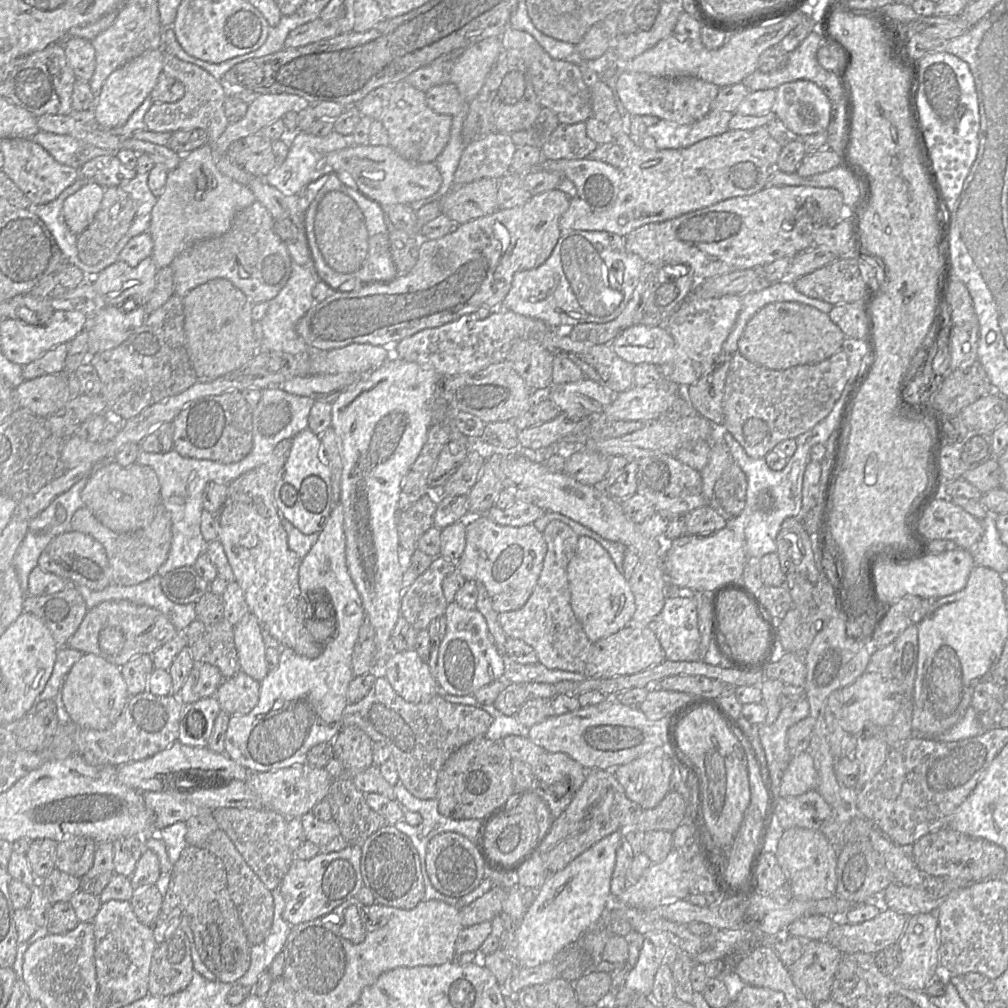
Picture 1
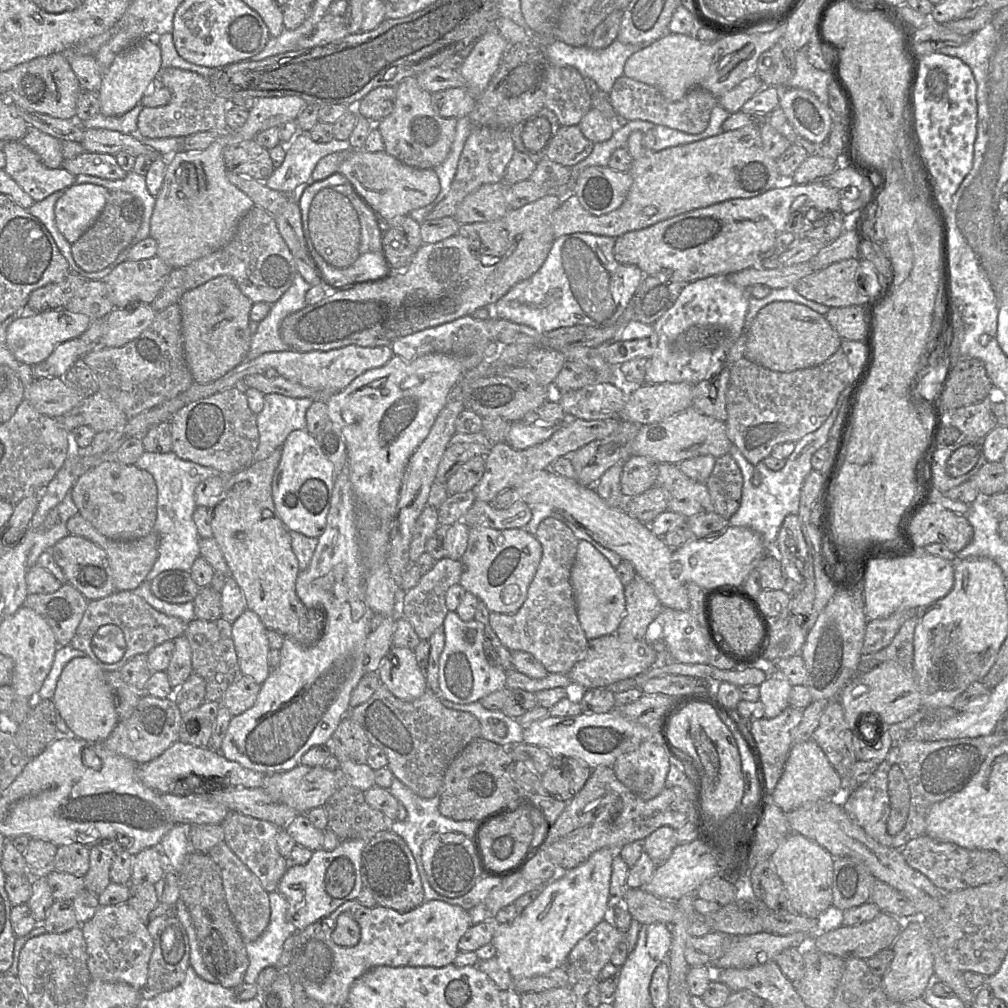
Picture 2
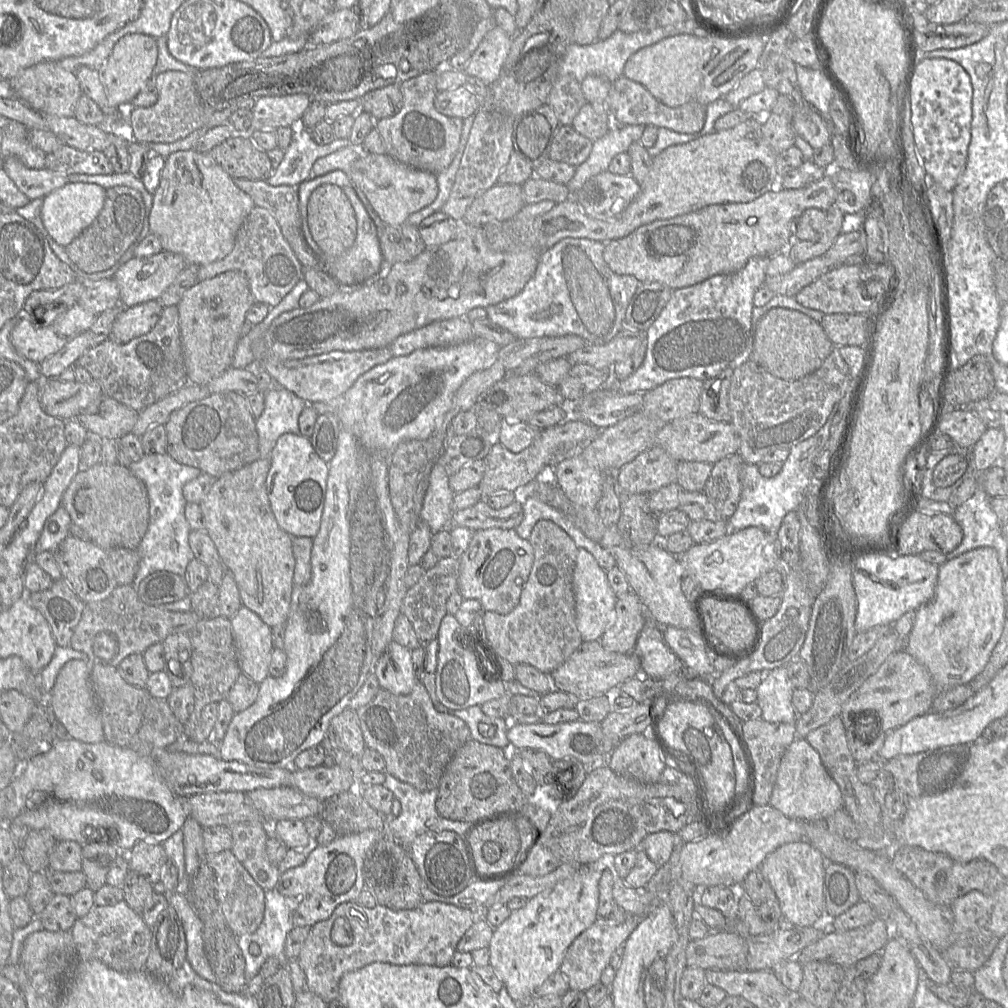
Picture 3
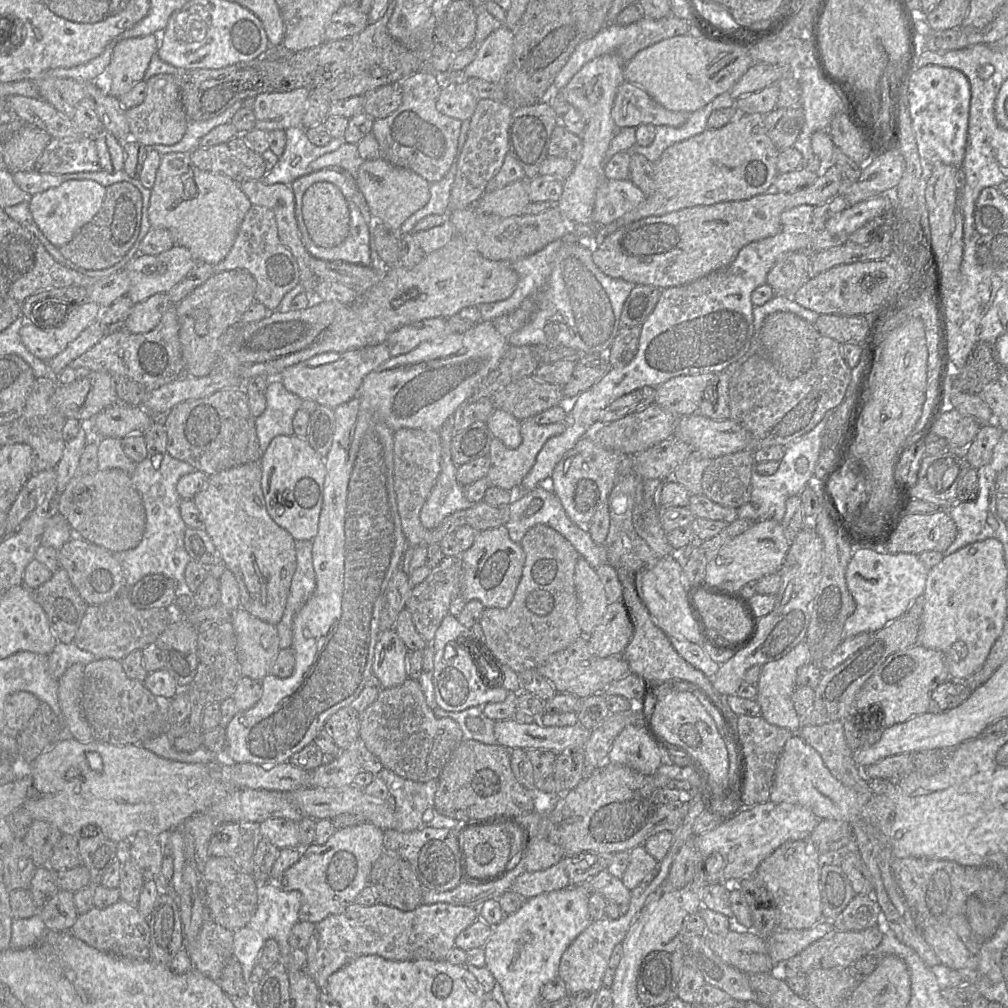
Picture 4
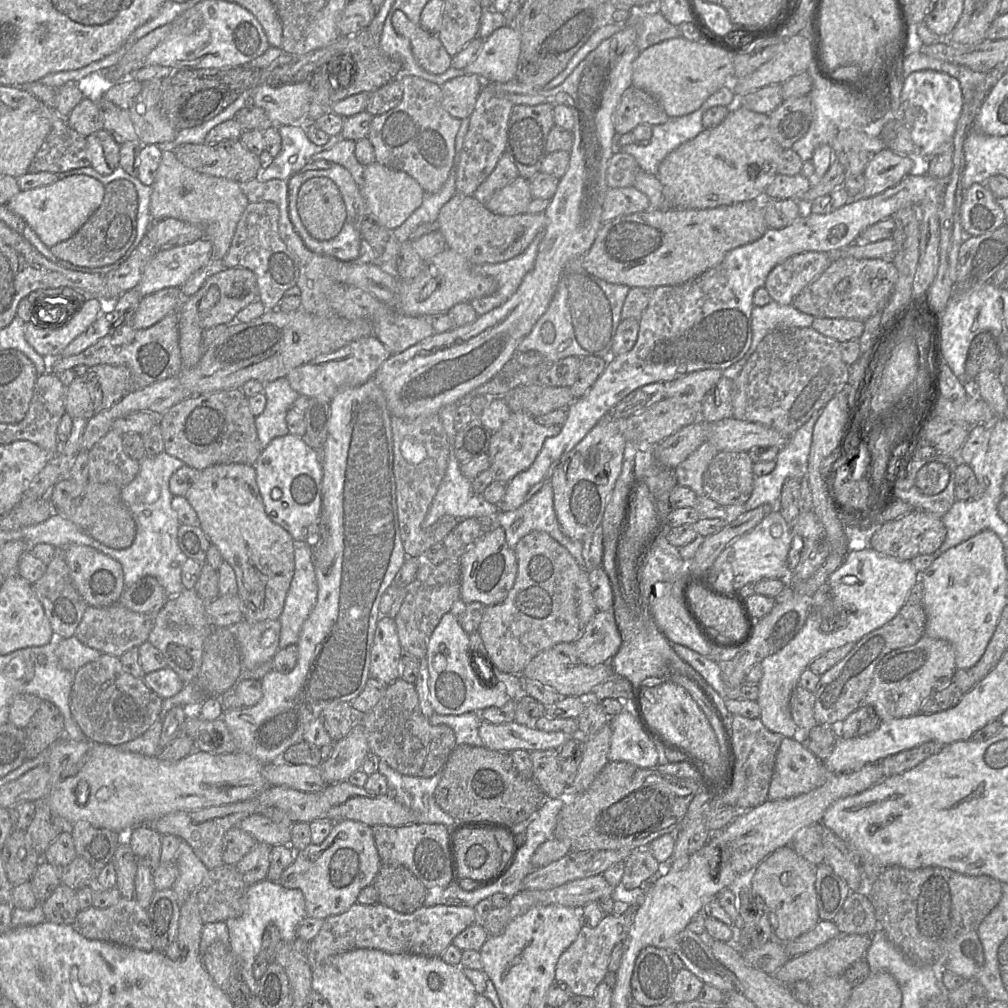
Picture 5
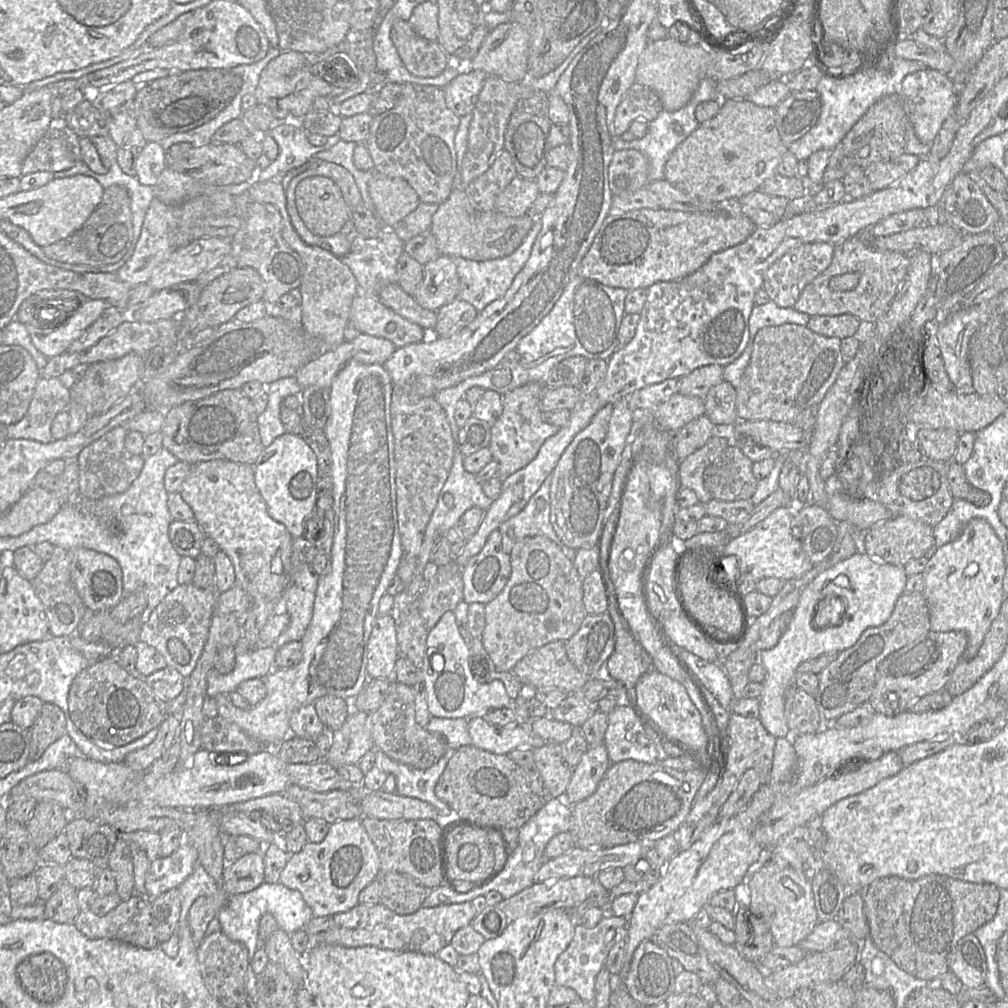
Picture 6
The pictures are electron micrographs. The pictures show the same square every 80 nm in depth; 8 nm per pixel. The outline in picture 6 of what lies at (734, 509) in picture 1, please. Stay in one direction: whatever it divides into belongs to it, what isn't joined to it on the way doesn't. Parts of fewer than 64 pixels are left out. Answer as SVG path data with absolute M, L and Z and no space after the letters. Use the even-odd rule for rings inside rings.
M730 438L729 446L705 469L703 481L712 499L737 501L751 499L757 488L758 480L753 475L753 462Z

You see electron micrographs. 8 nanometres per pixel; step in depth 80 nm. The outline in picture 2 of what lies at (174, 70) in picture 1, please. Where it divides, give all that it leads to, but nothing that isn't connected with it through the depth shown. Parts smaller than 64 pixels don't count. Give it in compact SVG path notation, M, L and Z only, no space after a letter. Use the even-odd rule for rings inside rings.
M175 67L161 69L158 79L171 92L171 99L166 105L144 107L137 118L137 132L149 138L186 137L202 131L224 132L227 130L226 111L230 102L214 93L209 81L204 76L189 70Z

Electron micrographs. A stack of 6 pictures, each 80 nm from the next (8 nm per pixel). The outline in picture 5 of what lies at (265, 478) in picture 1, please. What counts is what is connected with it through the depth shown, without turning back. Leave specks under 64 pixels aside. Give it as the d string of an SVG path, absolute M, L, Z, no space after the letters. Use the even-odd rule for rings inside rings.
M242 463L210 466L200 472L199 478L185 497L196 511L204 534L235 572L237 594L242 602L244 619L253 623L279 619L294 575L297 544L288 531L273 522L266 514L257 485L255 467Z

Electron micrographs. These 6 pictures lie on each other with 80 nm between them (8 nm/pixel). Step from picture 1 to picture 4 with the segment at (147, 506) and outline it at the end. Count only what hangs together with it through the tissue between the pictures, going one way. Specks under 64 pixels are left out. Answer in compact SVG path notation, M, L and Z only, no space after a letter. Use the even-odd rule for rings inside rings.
M120 469L96 470L91 474L74 476L59 497L58 513L65 517L75 535L112 553L137 547L146 527L141 495L134 487L131 475Z

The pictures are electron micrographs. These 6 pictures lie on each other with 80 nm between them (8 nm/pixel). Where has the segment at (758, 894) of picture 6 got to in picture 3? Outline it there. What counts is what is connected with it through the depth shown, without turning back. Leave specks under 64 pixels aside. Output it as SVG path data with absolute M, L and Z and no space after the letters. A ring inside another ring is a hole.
M807 840L780 846L766 857L759 868L779 900L785 924L812 926L826 911L824 897L826 859Z

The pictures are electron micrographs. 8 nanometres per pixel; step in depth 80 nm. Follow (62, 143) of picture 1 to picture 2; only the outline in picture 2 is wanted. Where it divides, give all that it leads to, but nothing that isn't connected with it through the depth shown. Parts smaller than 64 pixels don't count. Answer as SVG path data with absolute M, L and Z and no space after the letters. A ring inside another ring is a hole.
M29 127L21 141L39 156L46 167L59 168L62 166L64 156L60 139Z

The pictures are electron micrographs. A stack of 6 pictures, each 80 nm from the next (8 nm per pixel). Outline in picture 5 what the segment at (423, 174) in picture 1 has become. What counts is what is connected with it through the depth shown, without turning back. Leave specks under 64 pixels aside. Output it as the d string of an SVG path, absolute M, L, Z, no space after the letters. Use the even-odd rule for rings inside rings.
M374 162L365 166L363 176L362 195L365 199L367 209L390 231L402 225L422 204L425 191L406 172Z

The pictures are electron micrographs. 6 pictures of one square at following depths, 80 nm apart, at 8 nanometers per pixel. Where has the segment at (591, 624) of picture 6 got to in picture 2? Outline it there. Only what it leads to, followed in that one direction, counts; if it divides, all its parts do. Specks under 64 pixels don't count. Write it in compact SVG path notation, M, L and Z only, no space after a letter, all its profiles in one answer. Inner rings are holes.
M636 574L625 586L626 610L616 634L621 640L645 639L649 624L661 613L663 606L653 587Z

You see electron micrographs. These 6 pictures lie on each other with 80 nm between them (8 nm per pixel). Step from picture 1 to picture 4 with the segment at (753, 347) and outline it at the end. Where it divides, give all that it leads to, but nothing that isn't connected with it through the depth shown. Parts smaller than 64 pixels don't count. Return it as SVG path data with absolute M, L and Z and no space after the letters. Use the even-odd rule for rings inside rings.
M774 312L763 321L760 329L760 346L756 353L769 360L783 377L795 379L811 367L820 335L814 324L799 316L790 312Z

